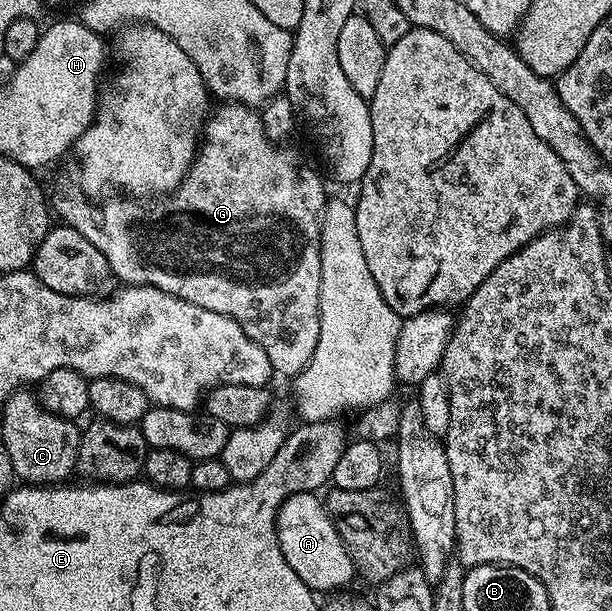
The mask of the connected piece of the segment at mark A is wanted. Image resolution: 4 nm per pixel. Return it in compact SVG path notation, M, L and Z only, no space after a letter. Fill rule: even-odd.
M324 509L318 511L317 519L278 518L279 545L283 549L283 557L287 557L287 565L295 569L299 581L303 581L303 585L307 585L310 591L337 591L355 579L355 564L349 548L339 537L329 512Z

